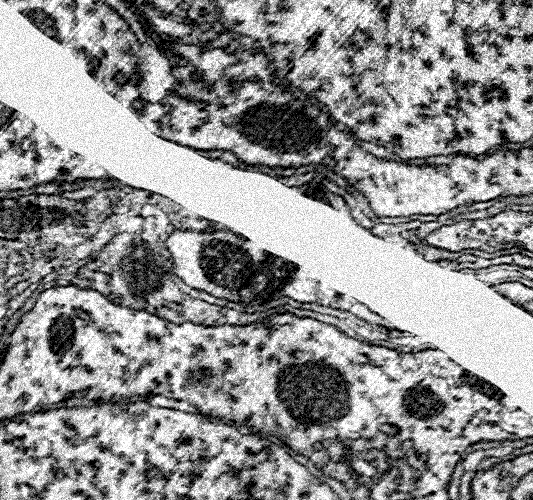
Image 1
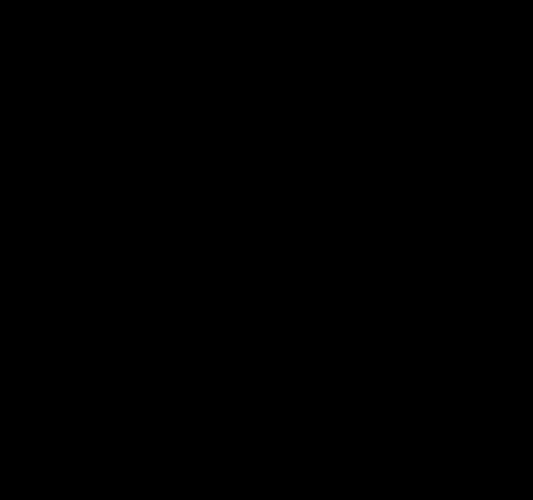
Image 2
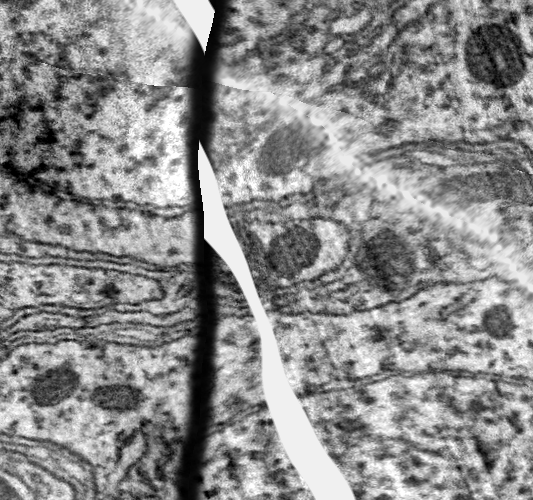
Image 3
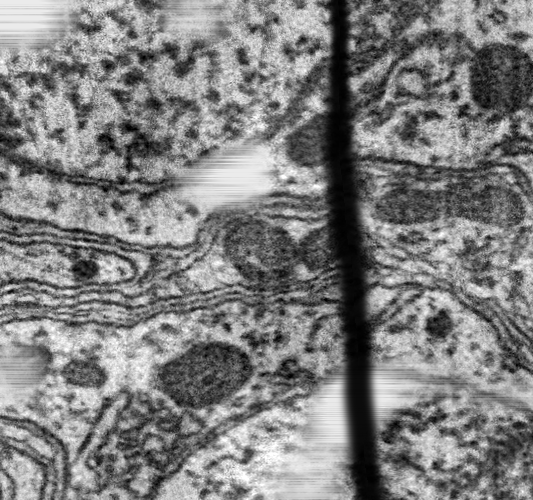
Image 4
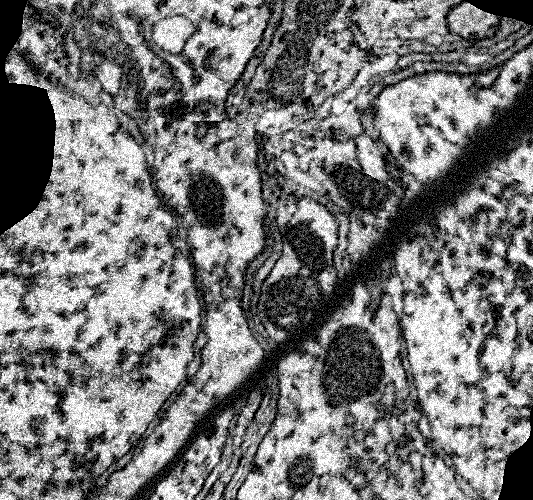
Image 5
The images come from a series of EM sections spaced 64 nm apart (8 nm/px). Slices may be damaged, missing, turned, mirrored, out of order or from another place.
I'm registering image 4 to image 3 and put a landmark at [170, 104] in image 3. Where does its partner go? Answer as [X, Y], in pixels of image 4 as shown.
[138, 81]

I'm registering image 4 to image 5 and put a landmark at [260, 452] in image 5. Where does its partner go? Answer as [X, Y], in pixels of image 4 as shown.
[83, 325]

